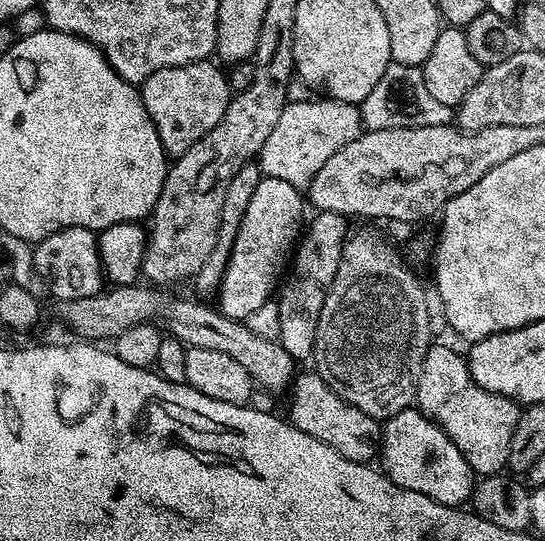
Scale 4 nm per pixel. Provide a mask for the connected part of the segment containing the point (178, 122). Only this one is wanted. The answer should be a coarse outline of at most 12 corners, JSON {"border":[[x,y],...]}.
{"border":[[210,59],[164,67],[142,102],[167,158],[208,135],[232,90]]}

